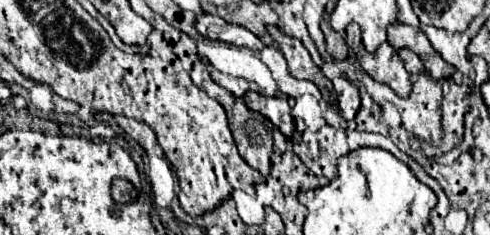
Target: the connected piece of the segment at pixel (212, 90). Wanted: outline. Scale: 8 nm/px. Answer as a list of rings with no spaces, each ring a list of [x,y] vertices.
[[[207,69],[203,71],[201,89],[203,89],[209,97],[217,99],[217,101],[225,107],[227,117],[229,117],[229,127],[231,127],[231,131],[233,131],[233,137],[235,137],[235,143],[237,143],[237,147],[239,147],[241,157],[243,157],[253,169],[257,169],[261,175],[267,177],[267,175],[269,175],[269,169],[271,169],[271,159],[269,159],[269,157],[271,157],[271,153],[273,153],[273,129],[271,129],[271,125],[261,123],[261,121],[255,121],[253,115],[251,115],[251,111],[249,111],[247,105],[243,103],[243,99],[237,99],[235,95],[231,95],[229,91],[225,91],[225,89],[219,87],[217,83],[213,83],[213,79],[211,79],[211,75],[209,75]]]

